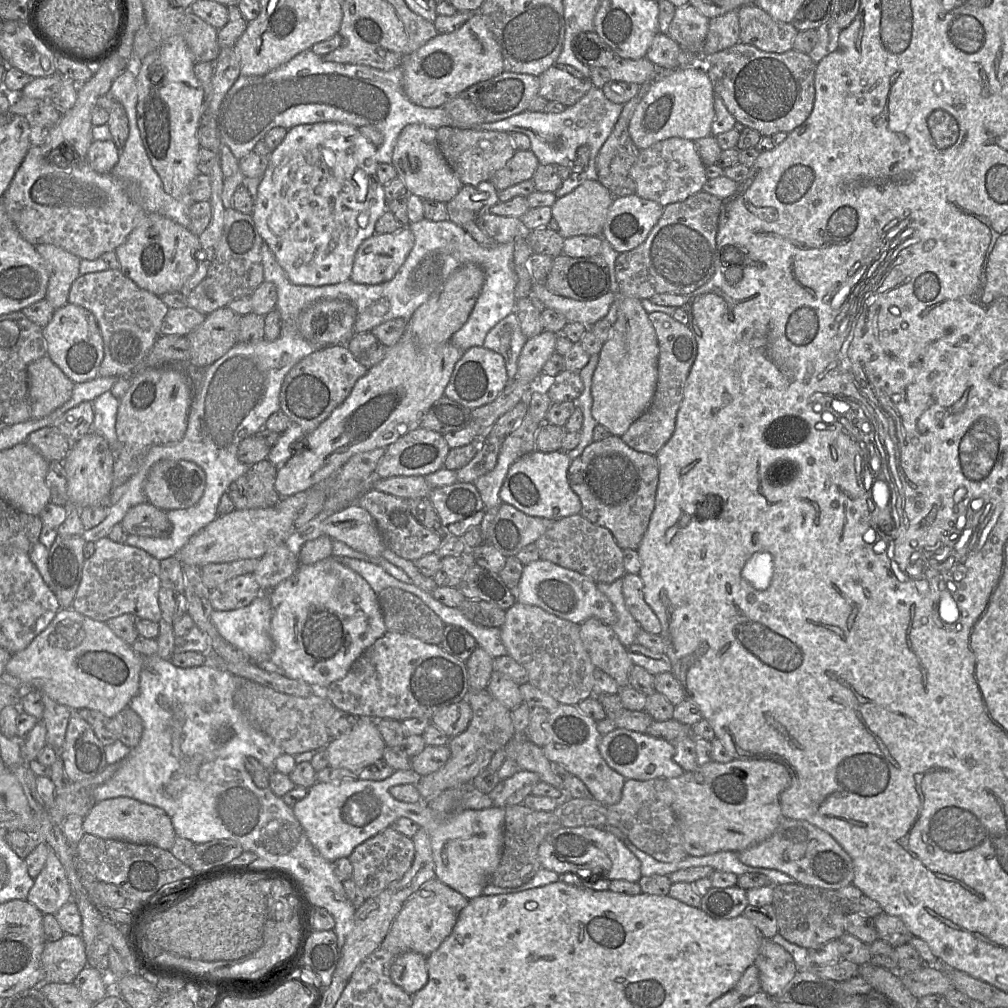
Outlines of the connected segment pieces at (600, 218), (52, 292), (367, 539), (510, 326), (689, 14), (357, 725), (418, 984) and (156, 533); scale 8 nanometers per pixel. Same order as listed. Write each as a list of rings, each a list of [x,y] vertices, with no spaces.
[[[586,180],[553,204],[552,218],[564,239],[573,236],[601,236],[608,210],[615,196],[599,181]]]
[[[38,244],[35,247],[49,274],[45,298],[54,309],[58,309],[68,303],[71,285],[80,276],[81,259],[52,244]]]
[[[357,502],[328,516],[321,523],[321,530],[331,539],[366,554],[370,560],[382,557],[386,549],[376,521]]]
[[[515,313],[500,320],[485,337],[483,347],[504,358],[509,381],[516,376],[518,359],[526,341]]]
[[[690,4],[677,7],[667,35],[676,41],[681,49],[690,45],[703,45],[709,21],[710,19]]]
[[[356,718],[350,732],[331,739],[325,747],[329,766],[348,769],[357,775],[368,765],[383,758],[386,745],[371,718]]]
[[[408,951],[398,955],[390,967],[391,980],[409,995],[414,995],[428,982],[426,957]]]
[[[148,501],[129,508],[121,524],[130,535],[166,538],[172,532],[167,512]]]

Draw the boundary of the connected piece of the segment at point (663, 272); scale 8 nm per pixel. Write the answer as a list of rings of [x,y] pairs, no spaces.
[[[704,191],[665,206],[646,240],[633,250],[619,253],[615,263],[619,294],[639,300],[663,293],[689,296],[706,284],[717,267],[721,207],[721,199]]]

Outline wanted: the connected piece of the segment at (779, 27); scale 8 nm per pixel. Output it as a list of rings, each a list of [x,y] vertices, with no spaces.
[[[756,3],[738,9],[740,42],[760,50],[784,53],[793,48],[798,30],[792,23],[775,20]]]

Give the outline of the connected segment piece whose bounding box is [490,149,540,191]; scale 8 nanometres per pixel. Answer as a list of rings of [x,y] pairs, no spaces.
[[[517,150],[506,165],[495,172],[490,181],[498,191],[531,180],[539,161],[536,155],[529,150]]]

